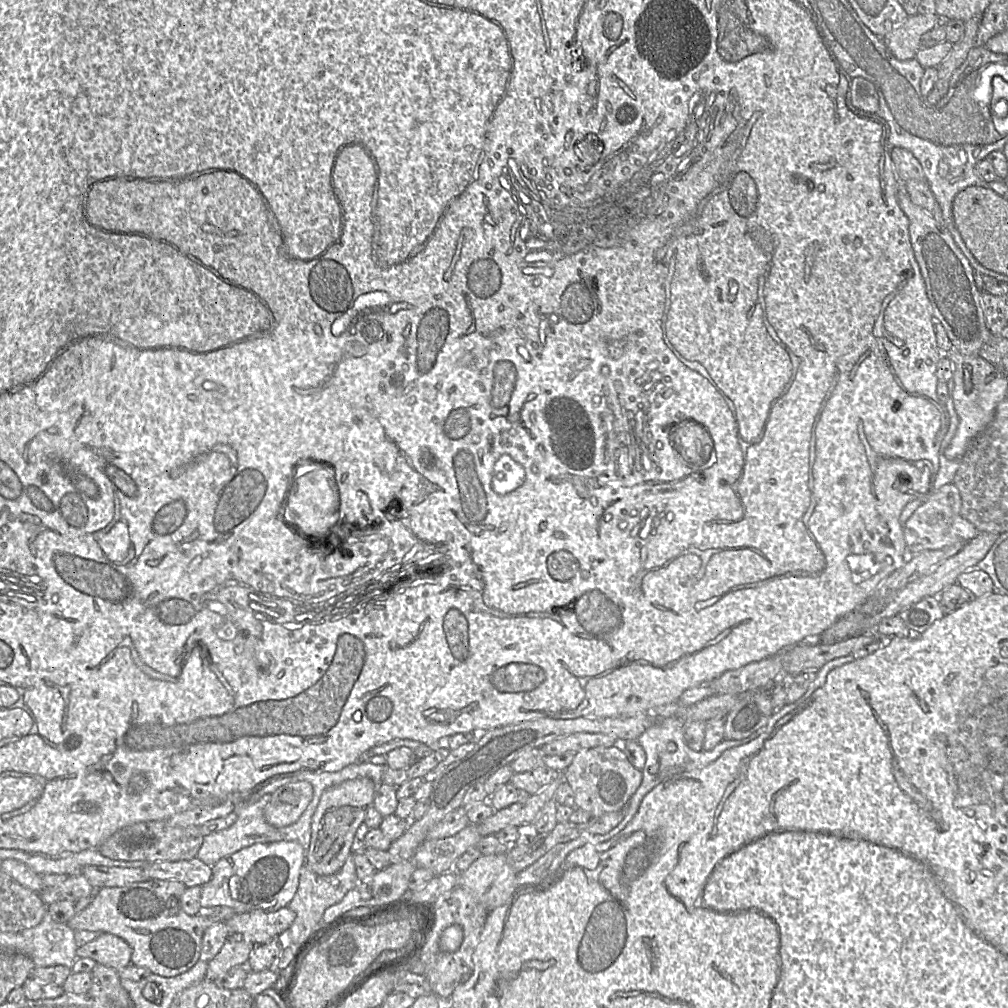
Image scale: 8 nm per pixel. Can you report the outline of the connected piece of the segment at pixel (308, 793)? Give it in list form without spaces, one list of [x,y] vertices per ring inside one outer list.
[[[288,782],[276,789],[264,808],[266,821],[275,827],[295,823],[313,798],[314,790],[310,782]]]

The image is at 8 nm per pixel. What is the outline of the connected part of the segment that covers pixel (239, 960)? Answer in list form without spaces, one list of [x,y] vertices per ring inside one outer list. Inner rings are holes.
[[[240,934],[229,935],[218,954],[208,961],[205,979],[215,981],[234,967],[246,966],[254,947],[254,943]]]

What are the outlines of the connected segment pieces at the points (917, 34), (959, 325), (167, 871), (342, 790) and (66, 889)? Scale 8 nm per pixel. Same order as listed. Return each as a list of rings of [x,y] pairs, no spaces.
[[[919,14],[909,16],[895,26],[883,40],[890,52],[899,60],[915,58],[921,48],[922,36],[938,24],[945,22],[935,14]]]
[[[903,183],[898,194],[898,202],[909,220],[911,245],[925,282],[935,321],[943,325],[953,350],[964,355],[978,355],[993,335],[986,324],[980,300],[981,292],[974,280],[975,270],[955,243],[949,230],[942,222],[911,201],[903,188]]]
[[[195,857],[190,860],[156,861],[143,867],[149,879],[177,880],[186,887],[203,886],[212,877],[212,867]]]
[[[367,777],[346,780],[326,789],[311,821],[311,839],[305,852],[305,866],[318,875],[338,872],[352,853],[352,845],[358,827],[364,822],[366,812],[373,805],[376,784]]]
[[[82,874],[69,875],[67,879],[56,886],[44,887],[40,892],[42,901],[48,906],[62,900],[76,900],[93,895],[95,888]]]

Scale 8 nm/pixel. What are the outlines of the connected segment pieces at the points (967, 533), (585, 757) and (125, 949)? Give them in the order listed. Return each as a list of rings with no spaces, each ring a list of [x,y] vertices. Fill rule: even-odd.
[[[954,482],[933,489],[903,525],[909,553],[942,549],[956,543],[964,543],[978,535],[979,531],[975,525],[962,517],[961,508],[961,494]]]
[[[621,744],[612,747],[583,749],[575,754],[572,763],[562,773],[575,795],[575,807],[592,816],[621,811],[640,786],[642,771],[635,768],[622,750]]]
[[[103,933],[91,942],[78,947],[76,954],[78,958],[91,958],[97,964],[119,971],[131,964],[132,950],[122,938]]]

